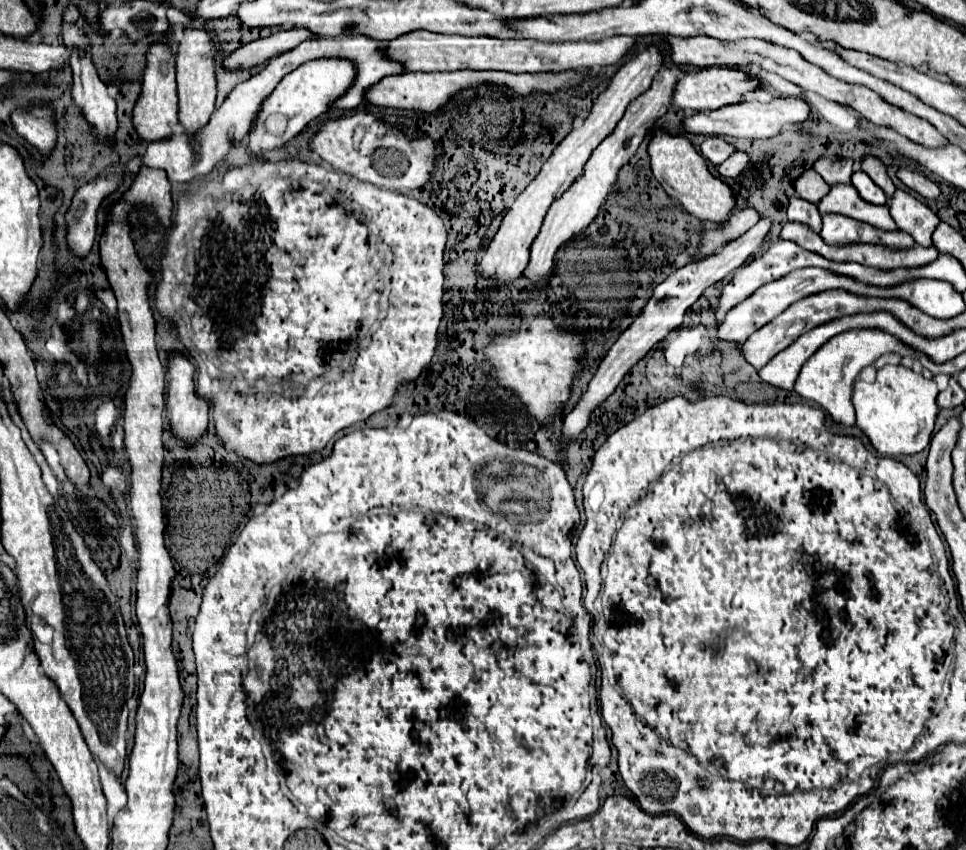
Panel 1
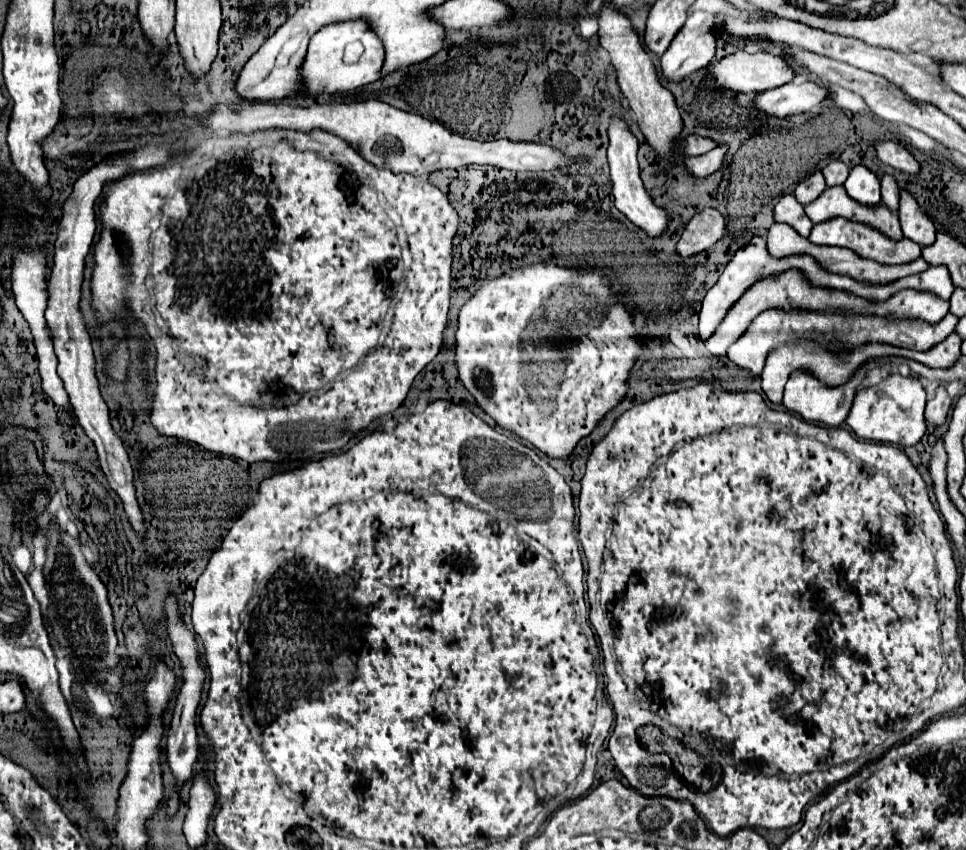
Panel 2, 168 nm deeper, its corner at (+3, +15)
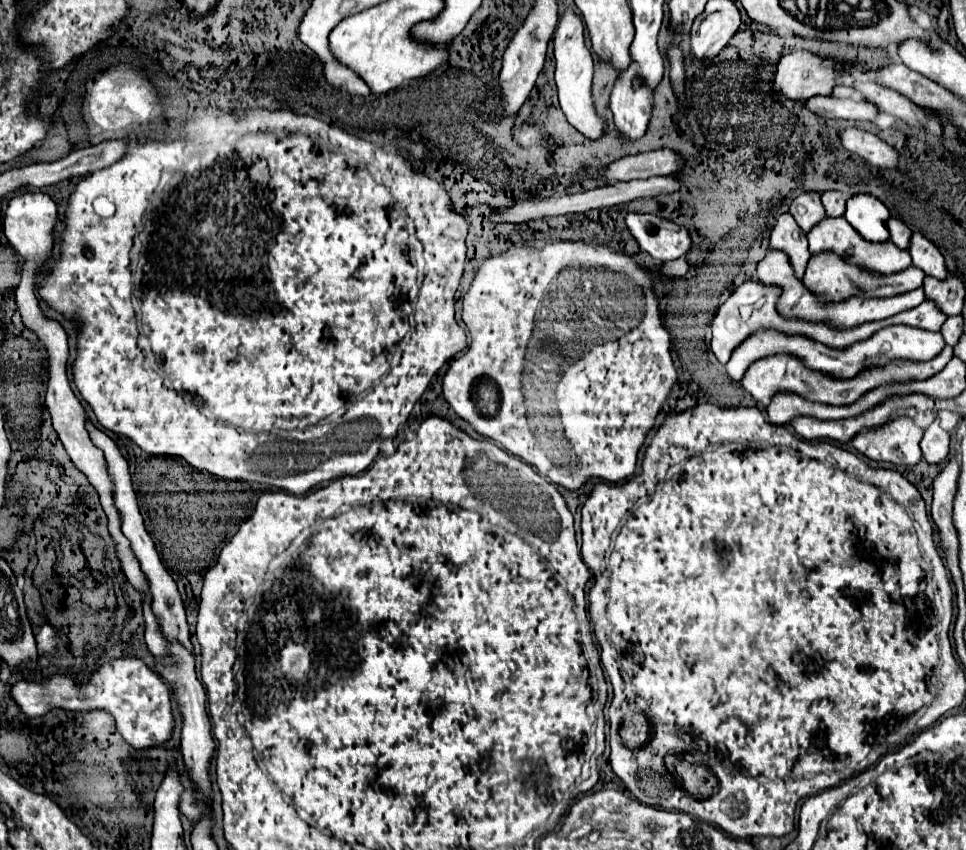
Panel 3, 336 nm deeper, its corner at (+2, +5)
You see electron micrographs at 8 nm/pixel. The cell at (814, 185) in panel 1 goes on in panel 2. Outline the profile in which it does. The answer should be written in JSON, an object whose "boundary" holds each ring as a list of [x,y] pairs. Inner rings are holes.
{"boundary":[[[815,172],[815,174],[811,174],[807,180],[803,180],[803,182],[795,188],[795,198],[799,200],[799,204],[807,206],[807,204],[811,204],[813,200],[817,200],[817,198],[823,194],[825,188],[827,188],[827,186],[825,186],[823,174],[821,174],[821,172]]]}

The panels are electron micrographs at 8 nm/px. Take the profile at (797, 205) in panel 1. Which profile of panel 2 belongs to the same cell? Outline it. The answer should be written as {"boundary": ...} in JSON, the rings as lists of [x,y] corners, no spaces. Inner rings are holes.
{"boundary":[[[787,194],[783,196],[777,206],[775,206],[775,222],[783,222],[783,224],[789,224],[791,228],[795,228],[795,232],[799,232],[801,236],[809,236],[813,224],[811,220],[807,218],[803,206],[797,202],[797,198],[793,194]]]}

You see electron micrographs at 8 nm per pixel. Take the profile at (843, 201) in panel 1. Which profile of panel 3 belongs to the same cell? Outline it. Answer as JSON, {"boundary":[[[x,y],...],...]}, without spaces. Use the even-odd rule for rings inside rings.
{"boundary":[[[844,216],[838,218],[824,218],[820,220],[810,232],[808,232],[808,242],[810,242],[810,254],[820,252],[820,250],[834,250],[836,254],[848,256],[852,262],[870,268],[878,274],[892,274],[892,272],[900,272],[904,268],[908,268],[912,264],[908,250],[898,248],[894,242],[886,240],[886,242],[868,242],[866,238],[860,238],[860,232],[852,230],[850,222]]]}

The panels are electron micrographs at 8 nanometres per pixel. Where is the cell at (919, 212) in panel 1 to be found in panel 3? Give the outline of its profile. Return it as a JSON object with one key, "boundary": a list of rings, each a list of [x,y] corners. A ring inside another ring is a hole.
{"boundary":[[[914,232],[910,238],[910,248],[908,248],[910,256],[912,256],[912,264],[918,266],[920,270],[924,270],[928,276],[934,278],[946,278],[946,266],[944,266],[944,258],[940,254],[940,250],[936,248],[934,242],[930,242],[928,238],[924,238],[922,234]]]}

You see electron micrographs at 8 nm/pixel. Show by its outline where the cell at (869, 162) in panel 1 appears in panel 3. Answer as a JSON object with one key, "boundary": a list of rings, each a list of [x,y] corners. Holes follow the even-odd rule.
{"boundary":[[[890,218],[888,220],[888,230],[890,230],[890,240],[896,244],[896,246],[902,246],[902,248],[908,248],[908,242],[910,242],[910,228],[898,220],[898,218]]]}

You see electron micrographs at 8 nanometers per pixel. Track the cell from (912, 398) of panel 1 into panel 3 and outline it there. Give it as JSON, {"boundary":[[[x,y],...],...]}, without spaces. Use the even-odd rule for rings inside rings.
{"boundary":[[[892,416],[876,428],[866,428],[852,438],[856,452],[876,462],[914,466],[922,458],[920,438],[924,430],[910,416]]]}

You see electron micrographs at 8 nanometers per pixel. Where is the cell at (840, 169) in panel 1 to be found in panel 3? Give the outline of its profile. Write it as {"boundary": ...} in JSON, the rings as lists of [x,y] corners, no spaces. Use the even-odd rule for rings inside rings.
{"boundary":[[[828,190],[822,194],[822,204],[826,208],[826,216],[842,216],[844,214],[844,194],[836,190]]]}

